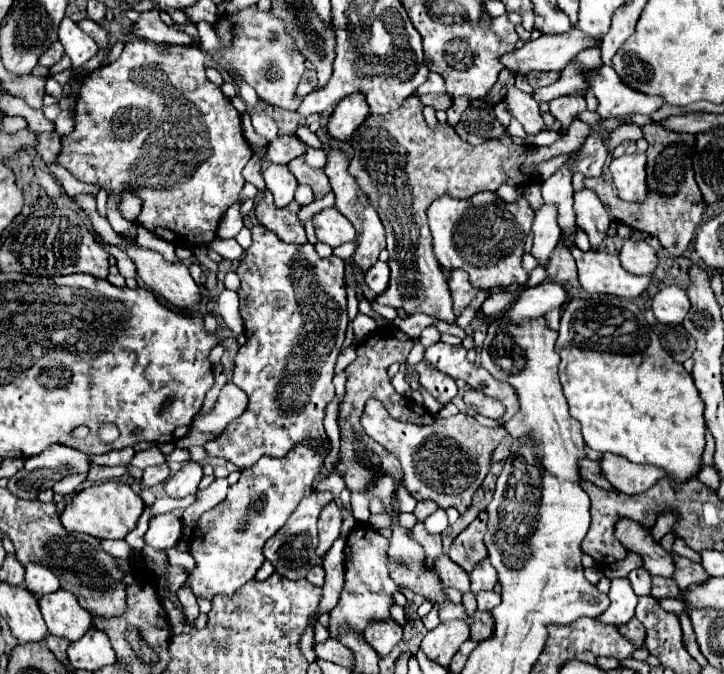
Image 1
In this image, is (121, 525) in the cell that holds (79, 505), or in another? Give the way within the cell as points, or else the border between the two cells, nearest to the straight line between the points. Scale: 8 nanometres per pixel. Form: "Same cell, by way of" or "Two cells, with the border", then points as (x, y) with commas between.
Same cell, by way of (98, 517)

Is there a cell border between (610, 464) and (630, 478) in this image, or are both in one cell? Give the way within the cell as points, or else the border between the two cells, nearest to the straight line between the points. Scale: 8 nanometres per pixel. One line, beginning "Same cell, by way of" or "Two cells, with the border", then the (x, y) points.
Same cell, by way of (622, 472)

